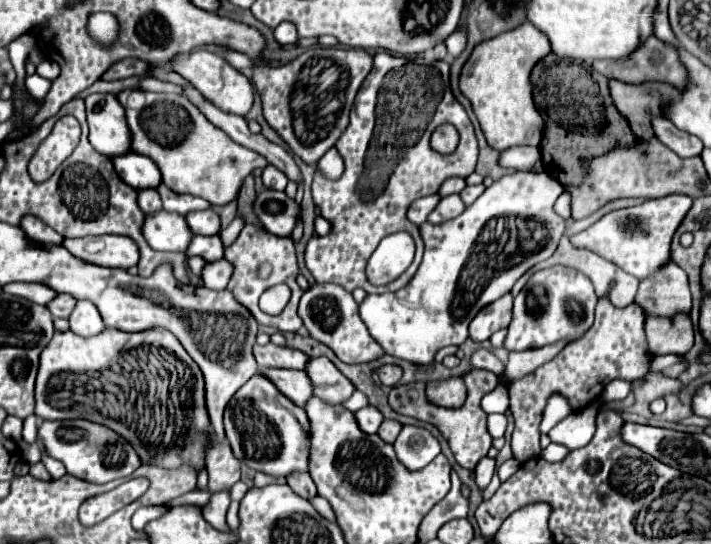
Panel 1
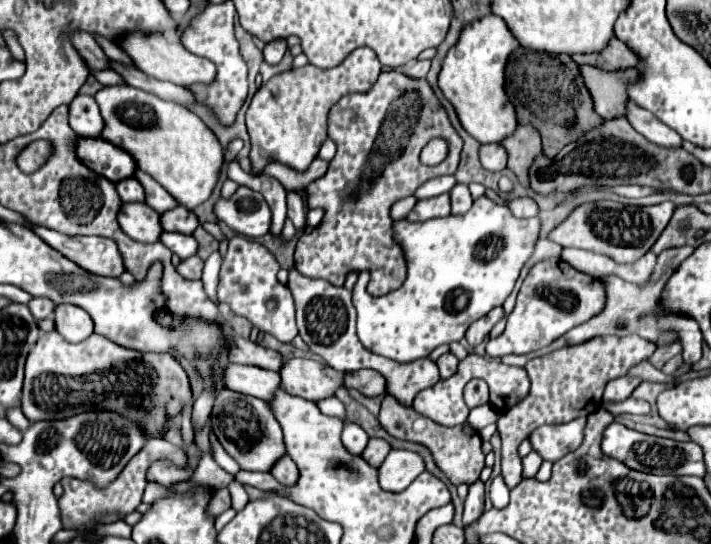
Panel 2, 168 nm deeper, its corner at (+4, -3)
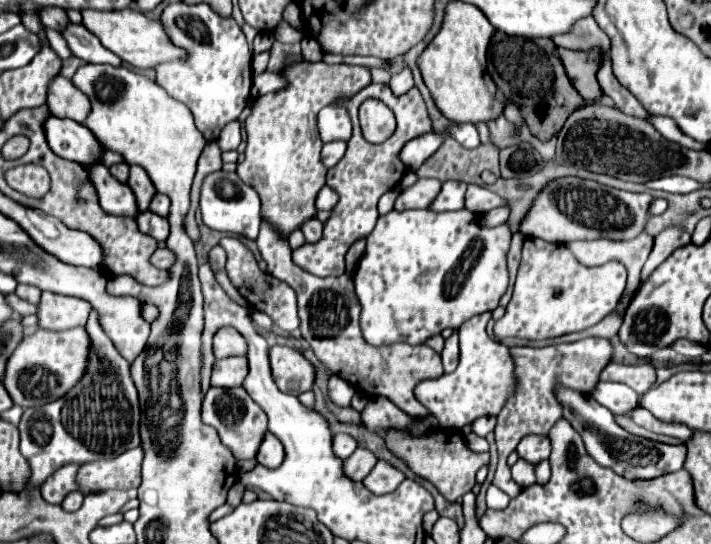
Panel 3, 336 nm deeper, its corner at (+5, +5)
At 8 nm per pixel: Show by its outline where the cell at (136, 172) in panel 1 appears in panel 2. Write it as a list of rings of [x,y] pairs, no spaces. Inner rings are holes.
[[[80,138],[74,142],[76,148],[76,156],[78,160],[88,166],[90,170],[94,170],[96,174],[108,178],[108,180],[122,180],[122,176],[134,176],[136,164],[134,158],[128,156],[128,152],[122,152],[122,148],[94,138],[94,140],[86,140]]]

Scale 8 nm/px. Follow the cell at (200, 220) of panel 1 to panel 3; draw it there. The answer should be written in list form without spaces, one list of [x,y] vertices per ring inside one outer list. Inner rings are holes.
[[[155,194],[149,210],[151,210],[151,212],[157,212],[159,216],[165,216],[165,218],[167,218],[167,216],[169,216],[169,196],[165,196],[165,194]]]

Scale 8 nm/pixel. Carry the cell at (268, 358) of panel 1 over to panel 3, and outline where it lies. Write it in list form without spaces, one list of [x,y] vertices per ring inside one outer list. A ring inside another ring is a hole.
[[[219,328],[213,340],[215,358],[245,356],[245,338],[235,328]]]

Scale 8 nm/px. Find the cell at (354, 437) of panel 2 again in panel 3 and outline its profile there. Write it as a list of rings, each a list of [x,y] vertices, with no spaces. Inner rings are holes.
[[[335,434],[333,450],[335,450],[335,454],[339,458],[343,458],[343,460],[349,458],[355,452],[355,448],[357,448],[357,442],[353,440],[353,436],[349,436],[349,434]]]

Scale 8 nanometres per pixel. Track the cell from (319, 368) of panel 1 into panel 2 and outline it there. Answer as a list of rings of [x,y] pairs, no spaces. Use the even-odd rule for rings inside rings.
[[[306,358],[284,360],[280,368],[280,378],[282,378],[282,388],[288,394],[312,402],[334,396],[336,388],[342,384],[342,378],[328,376],[328,368],[324,362],[306,360]]]

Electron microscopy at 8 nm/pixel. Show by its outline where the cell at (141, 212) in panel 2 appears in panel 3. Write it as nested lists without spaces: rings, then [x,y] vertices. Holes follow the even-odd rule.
[[[95,164],[89,170],[89,178],[91,182],[95,184],[97,188],[97,194],[99,194],[99,204],[105,212],[113,214],[113,216],[139,216],[137,212],[137,202],[135,202],[135,196],[133,196],[133,190],[115,180],[111,174],[109,174],[109,168],[103,166],[103,164]]]

